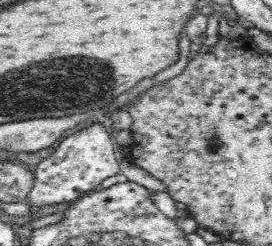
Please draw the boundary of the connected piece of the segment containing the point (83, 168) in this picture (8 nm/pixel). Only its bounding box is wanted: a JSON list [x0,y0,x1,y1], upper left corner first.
[31,123,120,206]

